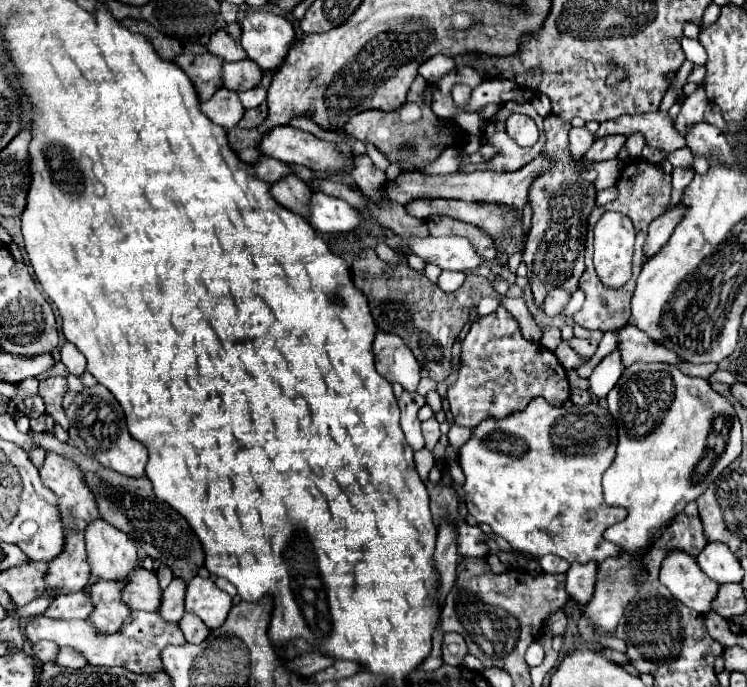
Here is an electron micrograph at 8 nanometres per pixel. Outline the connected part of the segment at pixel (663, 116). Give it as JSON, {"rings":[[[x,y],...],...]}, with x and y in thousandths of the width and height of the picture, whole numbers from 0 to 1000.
{"rings":[[[881,160],[859,164],[859,167],[833,167],[833,170],[809,176],[803,182],[806,182],[806,197],[822,197],[822,194],[843,197],[849,191],[857,191],[865,199],[870,214],[878,215],[892,226],[916,211],[916,202],[905,194],[893,162]]]}

